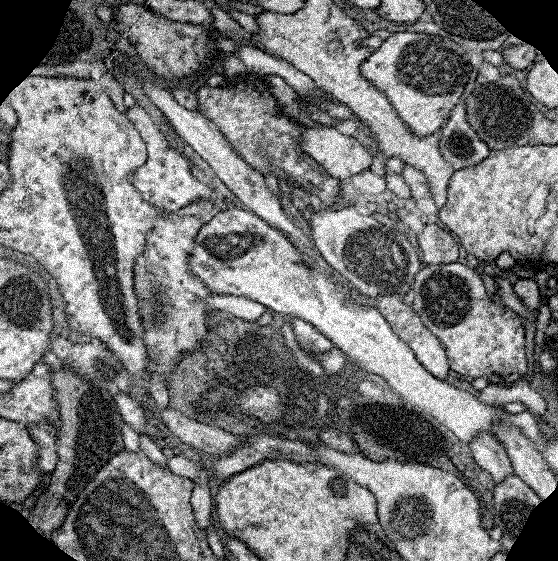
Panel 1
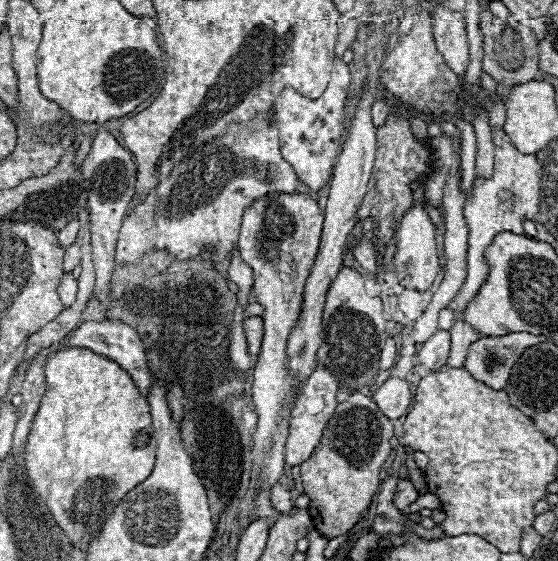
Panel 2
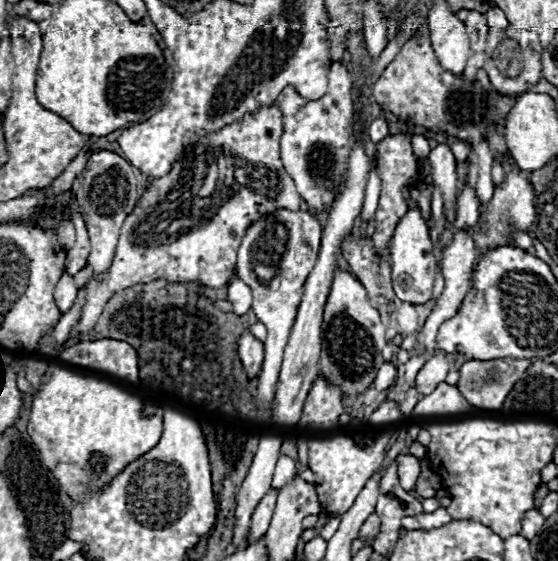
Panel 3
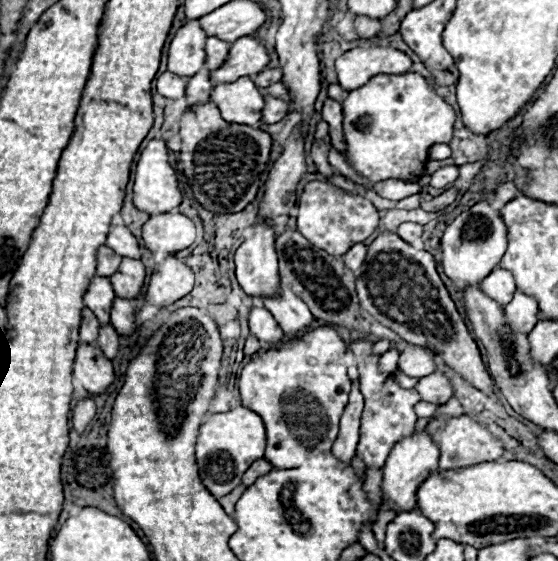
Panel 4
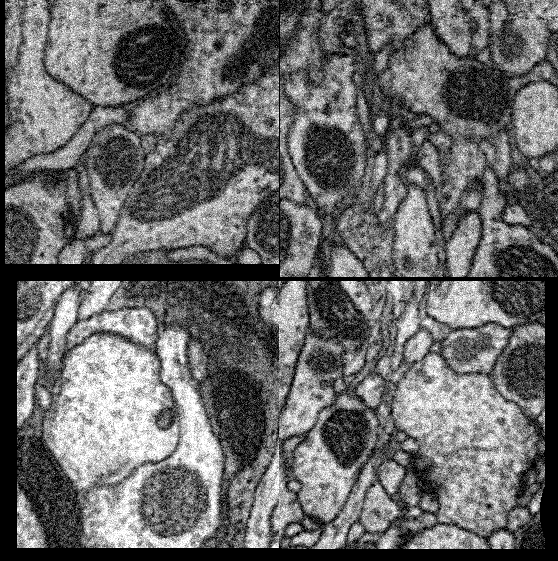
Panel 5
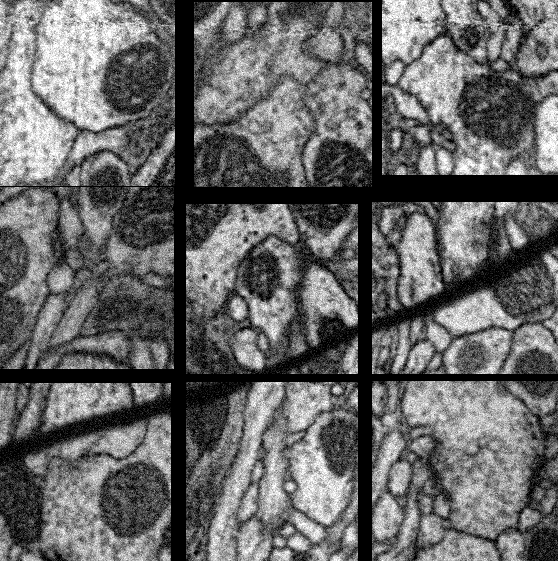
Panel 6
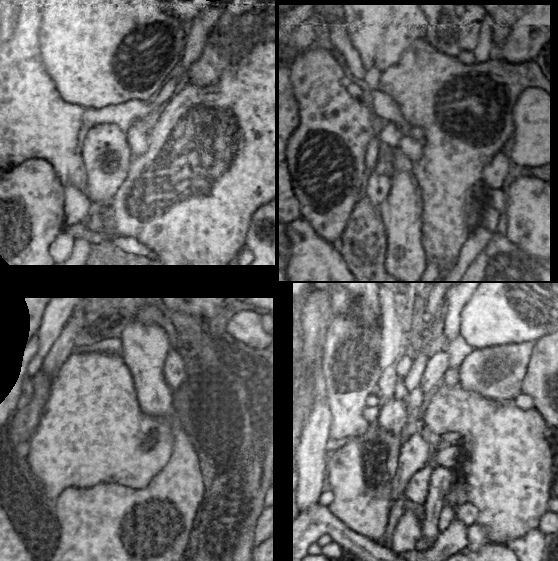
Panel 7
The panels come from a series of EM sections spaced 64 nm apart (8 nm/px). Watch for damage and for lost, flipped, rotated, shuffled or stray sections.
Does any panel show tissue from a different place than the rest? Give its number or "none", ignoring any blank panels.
4

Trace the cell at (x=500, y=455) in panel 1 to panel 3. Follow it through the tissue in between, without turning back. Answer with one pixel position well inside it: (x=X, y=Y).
(x=262, y=518)

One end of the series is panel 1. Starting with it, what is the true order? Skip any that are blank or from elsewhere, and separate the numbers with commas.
1, 2, 3, 5, 6, 7

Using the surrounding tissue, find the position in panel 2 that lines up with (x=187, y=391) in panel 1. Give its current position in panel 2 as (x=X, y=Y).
(x=136, y=263)

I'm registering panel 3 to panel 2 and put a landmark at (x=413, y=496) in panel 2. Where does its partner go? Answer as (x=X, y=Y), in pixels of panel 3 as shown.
(x=416, y=476)

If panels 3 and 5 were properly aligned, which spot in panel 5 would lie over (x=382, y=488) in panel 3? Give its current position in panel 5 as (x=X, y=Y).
(x=365, y=497)

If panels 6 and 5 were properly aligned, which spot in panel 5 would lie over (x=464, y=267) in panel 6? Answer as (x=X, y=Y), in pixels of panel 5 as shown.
(x=457, y=225)

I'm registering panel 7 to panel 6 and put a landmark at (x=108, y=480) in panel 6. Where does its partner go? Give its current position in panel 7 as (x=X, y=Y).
(x=125, y=512)

